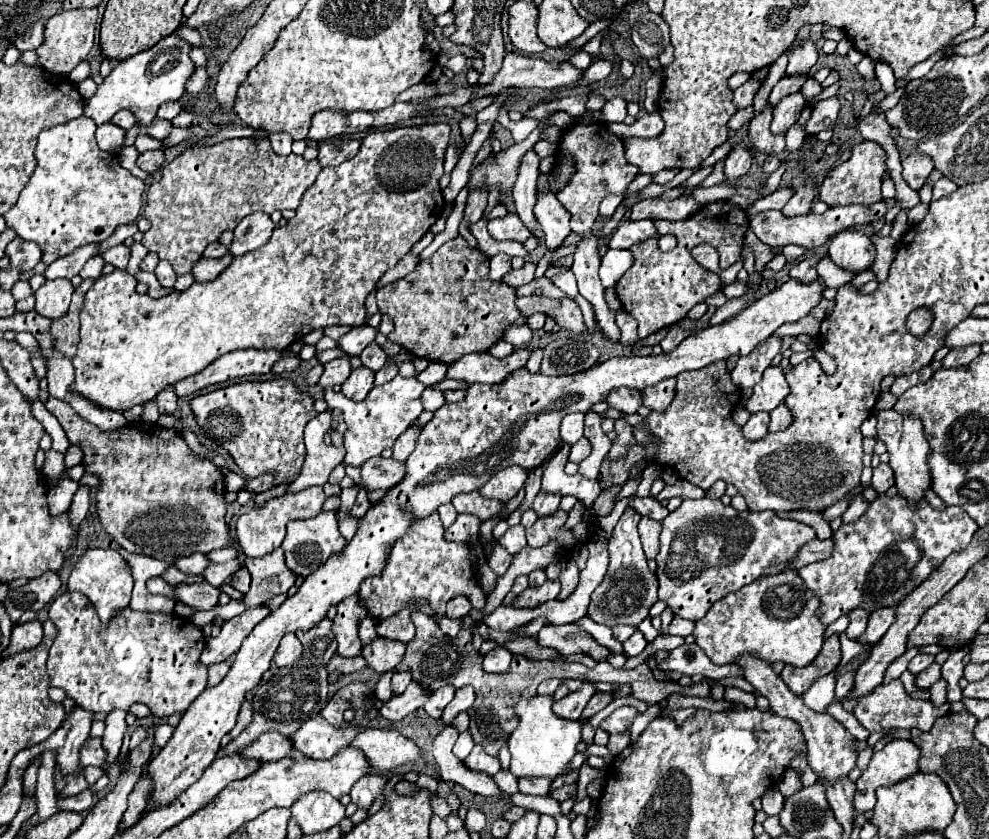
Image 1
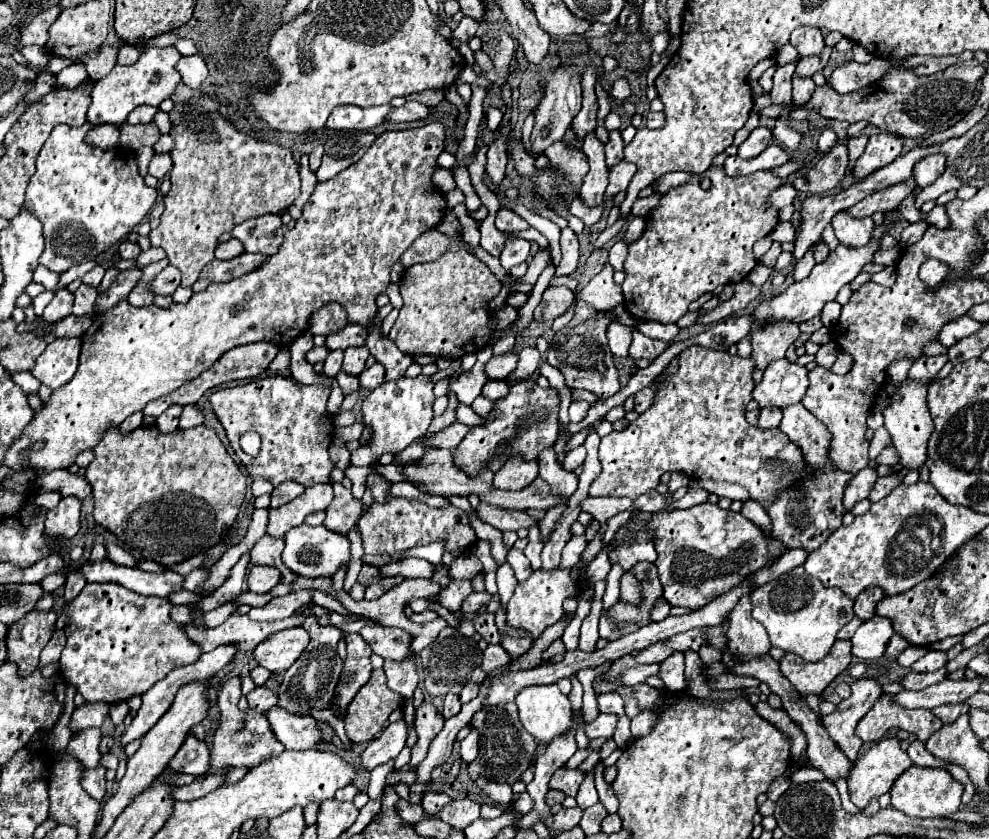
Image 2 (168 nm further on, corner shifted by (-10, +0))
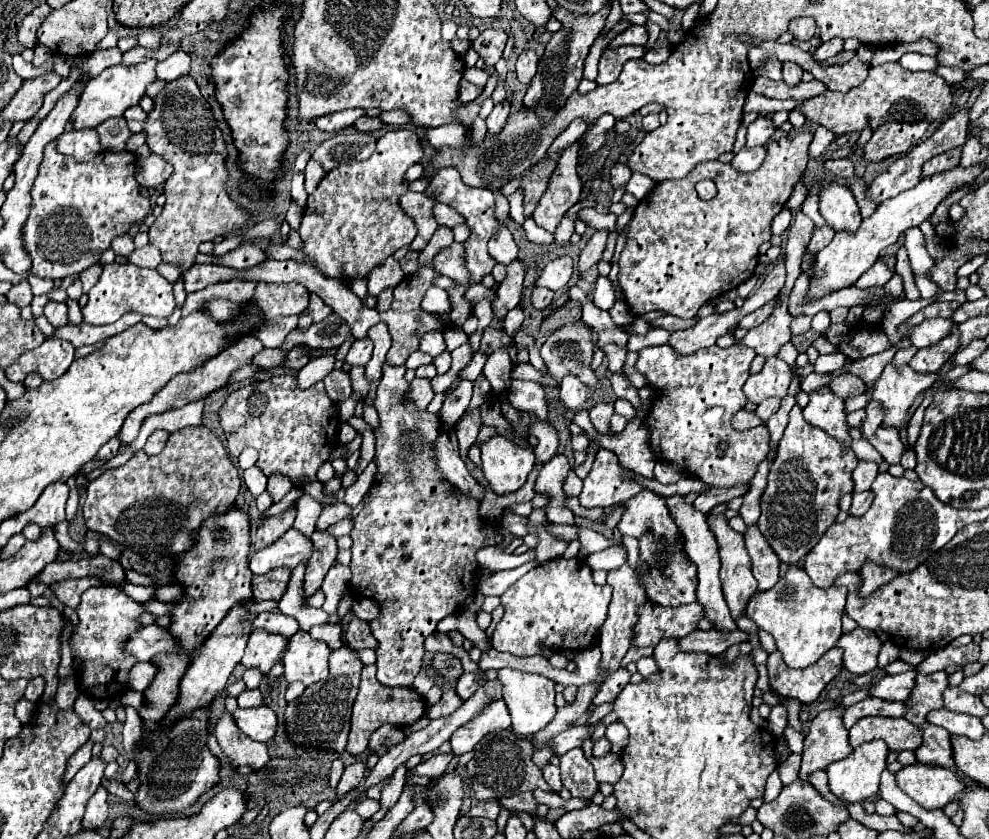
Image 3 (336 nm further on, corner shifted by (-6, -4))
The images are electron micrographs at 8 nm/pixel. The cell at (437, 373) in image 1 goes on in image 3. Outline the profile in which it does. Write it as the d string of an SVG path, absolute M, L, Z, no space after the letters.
M504 436L490 438L480 450L482 472L496 494L508 494L522 488L534 468L532 448L518 446Z

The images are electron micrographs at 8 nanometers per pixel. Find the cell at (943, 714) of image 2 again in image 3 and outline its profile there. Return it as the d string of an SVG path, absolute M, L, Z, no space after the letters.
M936 672L936 674L918 674L916 686L912 694L904 700L908 704L908 714L904 714L912 724L926 722L926 714L930 710L942 708L942 690L948 688L948 674Z

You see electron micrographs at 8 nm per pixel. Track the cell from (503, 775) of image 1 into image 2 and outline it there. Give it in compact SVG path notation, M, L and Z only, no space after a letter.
M528 792L518 794L518 798L514 800L514 810L518 810L520 814L528 814L532 810L532 798L528 796Z

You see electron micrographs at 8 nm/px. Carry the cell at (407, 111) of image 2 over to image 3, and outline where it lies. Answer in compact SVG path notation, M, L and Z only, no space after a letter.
M362 116L354 122L354 128L360 130L360 132L378 132L382 128L382 122L378 118L368 118L368 116Z

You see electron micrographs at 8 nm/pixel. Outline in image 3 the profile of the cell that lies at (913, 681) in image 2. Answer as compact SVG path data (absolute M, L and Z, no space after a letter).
M908 670L904 674L896 674L896 676L884 676L882 680L874 682L868 688L868 694L874 698L880 698L880 700L888 700L888 702L898 700L900 702L902 698L906 698L912 692L914 678L916 678L914 670Z

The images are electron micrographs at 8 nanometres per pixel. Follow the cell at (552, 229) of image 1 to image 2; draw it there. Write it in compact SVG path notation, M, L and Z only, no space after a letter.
M568 226L562 228L560 246L562 246L562 262L556 268L556 274L558 276L568 276L578 266L578 234Z

